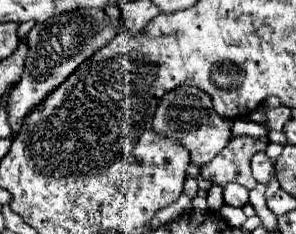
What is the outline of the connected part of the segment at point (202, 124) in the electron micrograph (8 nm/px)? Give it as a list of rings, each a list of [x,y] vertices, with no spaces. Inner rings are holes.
[[[181,85],[169,93],[165,93],[157,105],[155,117],[153,117],[153,129],[165,137],[173,137],[175,141],[179,141],[181,145],[185,145],[185,149],[191,153],[191,161],[201,167],[205,163],[209,163],[231,139],[231,127],[233,127],[233,119],[221,117],[215,109],[213,109],[213,99],[197,89],[197,87],[189,87],[189,85]]]

